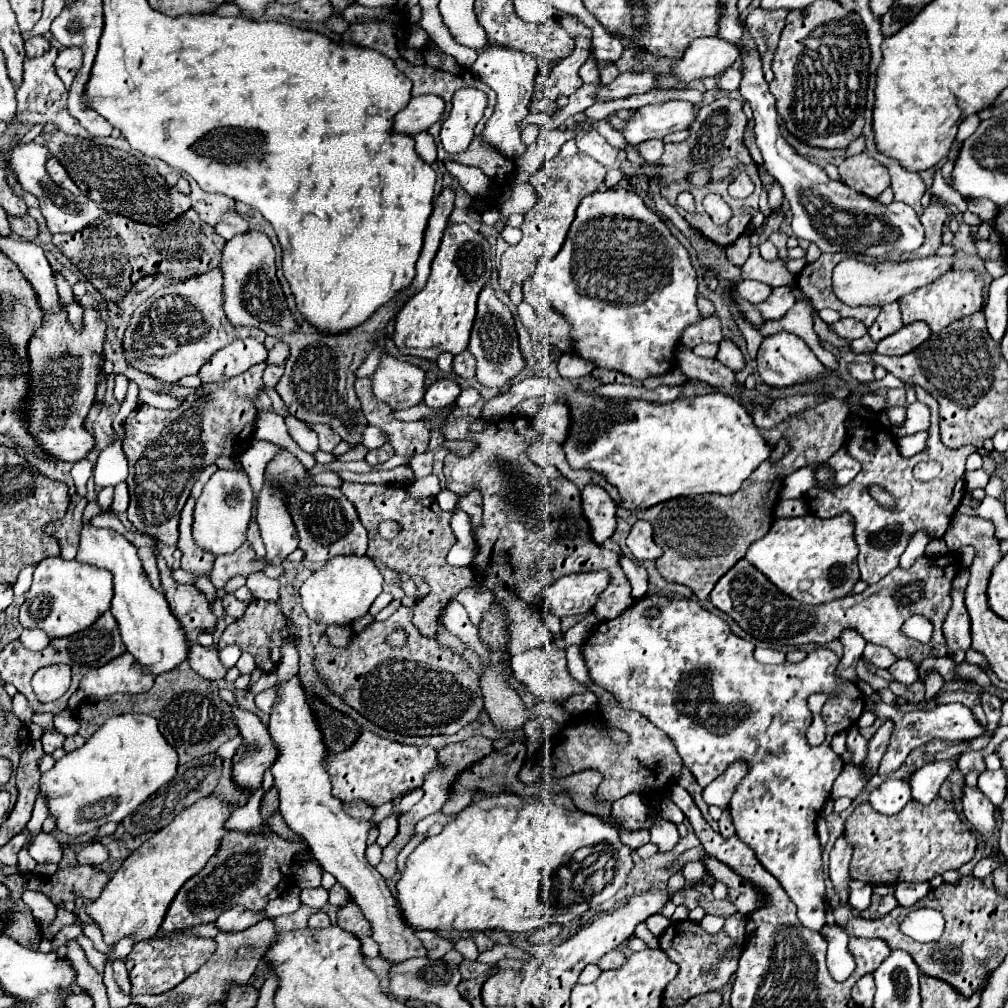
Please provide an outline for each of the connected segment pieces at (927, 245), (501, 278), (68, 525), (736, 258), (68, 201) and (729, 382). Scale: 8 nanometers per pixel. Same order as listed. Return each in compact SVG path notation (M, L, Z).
M930 204L924 210L924 214L920 216L920 220L922 220L922 224L926 228L924 244L920 246L920 250L910 252L910 254L900 254L900 258L896 258L896 260L914 260L914 258L926 258L926 256L936 254L936 250L942 244L942 226L948 220L948 216L950 216L948 208L942 208L938 204Z
M576 152L574 156L562 158L562 160L558 160L558 158L546 160L542 164L542 168L536 174L532 174L530 184L538 192L538 202L524 216L524 222L520 226L524 232L522 240L518 244L510 246L500 258L498 282L504 292L508 292L514 282L522 284L526 278L530 278L536 270L536 264L542 258L550 260L558 254L558 250L562 248L564 238L568 234L568 228L576 216L576 208L578 208L580 200L584 196L590 196L592 192L596 192L600 188L600 184L604 182L604 176L606 176L606 168L584 152Z
M72 496L72 504L68 514L58 524L50 524L50 534L54 534L62 544L62 558L72 558L76 552L72 552L72 544L80 542L80 530L82 530L82 510L88 504L86 498Z
M742 234L734 244L726 246L726 258L736 264L736 266L742 266L750 256L750 236L748 234Z
M34 142L26 144L26 146L12 146L12 168L16 170L18 174L18 180L22 184L22 188L30 194L34 194L38 200L40 200L40 210L46 218L46 224L48 224L48 230L52 234L56 232L78 232L82 230L86 224L94 222L96 218L100 218L104 212L94 206L92 200L88 200L84 194L80 196L74 196L72 192L60 188L58 184L52 184L50 176L48 176L48 170L46 170L46 164L48 162L48 150L44 146L38 146Z
M678 344L678 366L680 370L690 378L690 380L700 380L706 382L710 386L714 386L716 390L730 394L734 398L740 398L742 392L742 384L738 384L734 370L722 366L718 360L708 360L708 358L700 358L696 356L690 348Z

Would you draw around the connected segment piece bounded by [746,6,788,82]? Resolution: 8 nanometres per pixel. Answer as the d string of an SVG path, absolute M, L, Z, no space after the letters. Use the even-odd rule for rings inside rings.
M758 6L746 18L748 30L758 44L758 52L760 52L760 58L762 58L762 68L764 68L766 82L772 80L770 64L772 64L772 56L774 56L778 40L780 40L780 32L786 24L786 16L788 16L786 8L778 8L776 12L764 12L764 8Z

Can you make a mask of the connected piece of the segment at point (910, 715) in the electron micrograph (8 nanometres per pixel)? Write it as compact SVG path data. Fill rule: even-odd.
M872 694L870 698L866 698L866 708L872 710L876 716L888 716L892 722L894 722L894 732L892 732L892 738L890 738L890 746L888 746L888 752L886 756L882 758L880 762L880 768L878 768L878 776L890 776L892 772L896 772L906 756L918 748L918 746L924 746L926 742L930 742L932 738L942 738L942 740L968 740L968 738L978 738L986 732L986 726L982 726L972 710L964 704L944 704L944 706L936 706L928 712L922 712L922 710L916 710L916 712L898 712L894 706L882 702L882 698L878 694Z

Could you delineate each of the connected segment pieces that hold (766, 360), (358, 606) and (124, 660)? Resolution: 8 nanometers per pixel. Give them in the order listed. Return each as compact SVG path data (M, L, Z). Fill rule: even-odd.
M782 330L778 334L762 336L762 344L758 348L756 362L758 362L758 374L770 386L790 386L796 382L804 382L806 378L814 378L818 374L824 374L824 370L826 370L824 364L806 346L806 342L800 336L790 334L786 330Z
M334 556L324 568L316 570L300 588L302 608L310 620L322 624L350 624L368 612L382 592L382 574L370 556Z
M124 652L116 660L88 670L84 674L84 680L80 680L80 688L86 696L92 698L110 696L116 692L140 694L152 688L154 678L156 676L148 676L148 672L140 672L140 664L136 664L136 658L130 652Z

